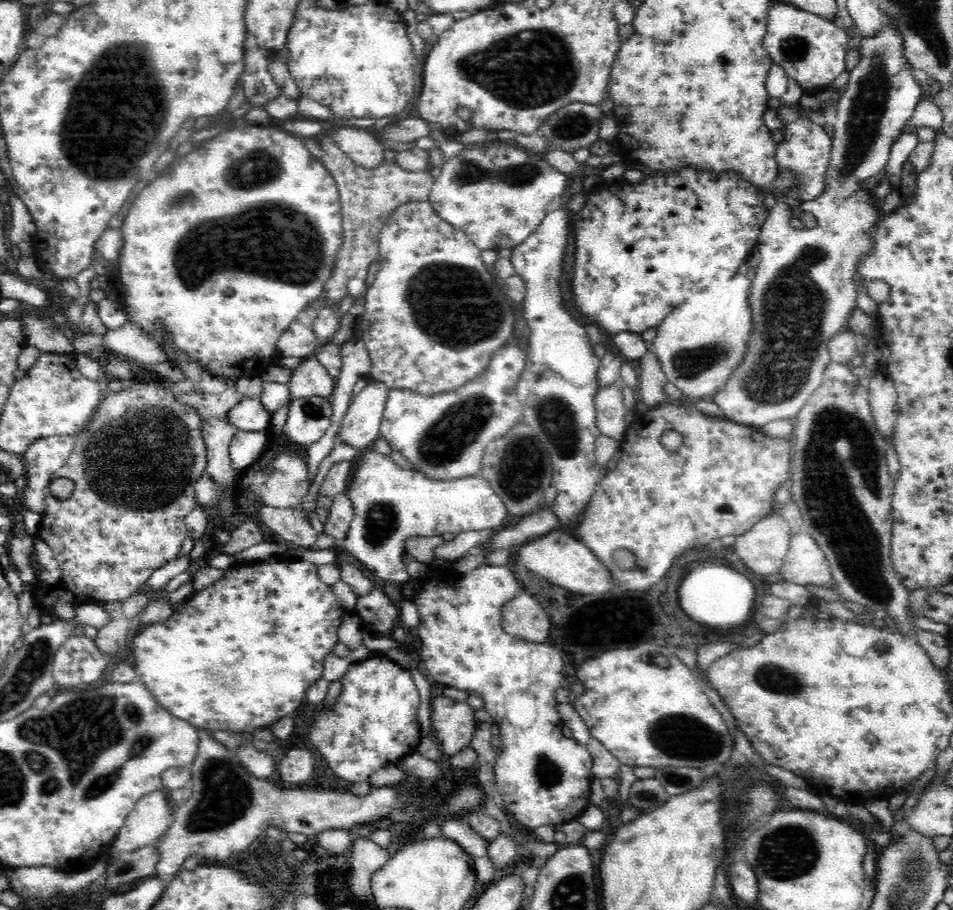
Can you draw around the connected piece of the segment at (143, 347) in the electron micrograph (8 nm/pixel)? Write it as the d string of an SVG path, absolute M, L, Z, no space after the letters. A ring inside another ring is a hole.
M126 321L124 326L108 329L102 337L103 345L118 356L130 356L143 364L162 364L168 361L166 349L136 323Z

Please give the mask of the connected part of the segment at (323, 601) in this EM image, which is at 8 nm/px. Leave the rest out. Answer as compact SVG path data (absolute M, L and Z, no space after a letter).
M287 554L274 555L261 561L247 564L236 563L219 580L199 592L194 592L180 612L173 612L164 622L150 623L144 630L132 637L130 649L134 651L135 671L139 680L144 680L148 691L158 699L172 716L189 722L192 726L204 730L224 730L231 733L253 732L256 728L268 728L284 716L293 716L294 711L305 701L308 688L315 680L322 677L324 662L338 639L338 629L347 610L342 604L332 585L325 584L318 575L318 565L301 561Z

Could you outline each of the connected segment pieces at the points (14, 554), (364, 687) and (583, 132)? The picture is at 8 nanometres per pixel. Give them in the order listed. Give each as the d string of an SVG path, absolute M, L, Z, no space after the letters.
M26 530L16 534L6 545L11 566L18 572L24 583L35 583L36 571L32 565L32 554L36 551L37 537L30 535Z
M376 653L368 661L355 663L348 672L341 678L343 685L342 693L338 696L336 703L330 708L320 710L308 734L310 749L319 758L326 760L325 765L332 769L333 773L352 782L366 782L369 776L388 766L396 765L408 753L417 749L418 743L422 738L420 725L418 725L418 706L420 706L420 694L416 689L410 671L402 669L394 661L386 657L385 654Z
M573 102L559 108L554 114L547 116L546 120L541 122L537 133L550 143L550 149L574 153L577 149L583 147L590 148L594 142L600 140L598 127L600 126L601 118L602 111L600 105Z

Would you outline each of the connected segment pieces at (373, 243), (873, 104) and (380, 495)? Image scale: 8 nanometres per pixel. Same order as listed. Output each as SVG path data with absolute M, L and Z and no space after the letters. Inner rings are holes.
M326 132L320 133L318 144L320 151L326 153L322 156L321 162L334 178L340 195L343 239L336 255L332 276L324 288L327 302L333 302L333 305L338 307L348 294L348 282L362 275L372 262L379 259L380 232L392 212L410 202L428 201L435 179L430 171L412 172L402 169L396 162L389 164L386 160L374 169L356 165L339 145L331 140L331 136L326 135Z
M886 16L882 32L870 38L864 36L858 45L860 62L849 71L847 89L842 93L836 106L836 122L833 128L832 158L826 172L826 189L814 200L802 202L792 209L783 202L777 202L769 211L766 222L762 224L758 244L760 264L755 268L756 276L752 280L749 305L752 315L752 330L742 362L731 372L725 385L710 398L723 412L725 419L737 424L761 428L769 422L793 420L804 408L806 401L827 379L824 375L826 366L833 362L828 352L828 342L842 330L850 328L856 334L867 336L876 343L878 319L876 315L864 313L856 306L858 286L856 276L858 264L862 258L870 256L876 241L870 237L870 230L885 218L882 202L872 197L870 189L865 189L866 180L872 176L882 177L890 150L897 137L904 132L923 89L911 75L911 63L903 53L903 40L897 28ZM797 212L808 212L818 222L814 228L795 229L790 220Z
M372 448L360 454L347 495L352 502L353 519L342 545L374 576L401 586L412 579L402 561L406 540L446 532L500 529L508 513L482 473L458 480L434 480L410 465L399 467L388 455Z

